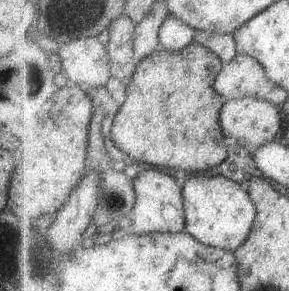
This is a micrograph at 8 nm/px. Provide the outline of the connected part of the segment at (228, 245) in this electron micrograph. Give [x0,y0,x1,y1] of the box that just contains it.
[183,174,259,252]

